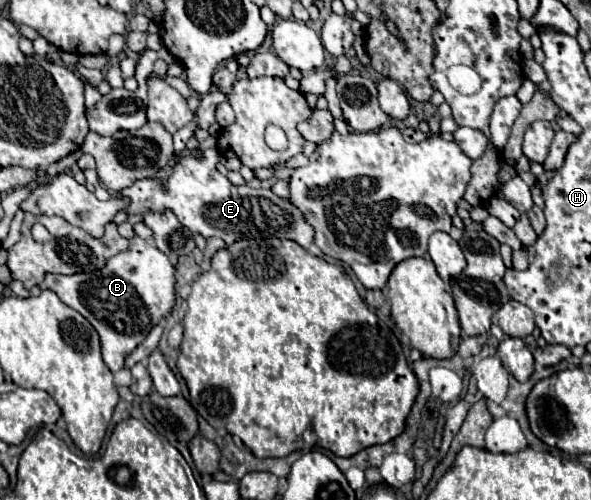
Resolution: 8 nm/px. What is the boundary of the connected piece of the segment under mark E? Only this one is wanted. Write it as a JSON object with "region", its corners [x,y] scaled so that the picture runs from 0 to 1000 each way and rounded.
{"region":[[[313,294],[296,322],[286,354],[279,362],[272,358],[235,358],[222,374],[212,374],[201,382],[201,394],[218,398],[215,414],[208,418],[215,430],[239,430],[249,426],[276,426],[293,422],[296,434],[310,454],[316,454],[323,466],[340,466],[347,478],[371,474],[384,490],[404,482],[404,478],[452,478],[452,474],[472,474],[472,478],[492,478],[503,482],[509,494],[523,498],[530,486],[530,458],[516,446],[513,430],[489,406],[486,398],[472,398],[459,378],[435,378],[421,390],[421,382],[398,374],[381,350],[367,342],[367,318],[371,306],[364,298],[347,298],[340,310],[333,310],[327,298]]]}

